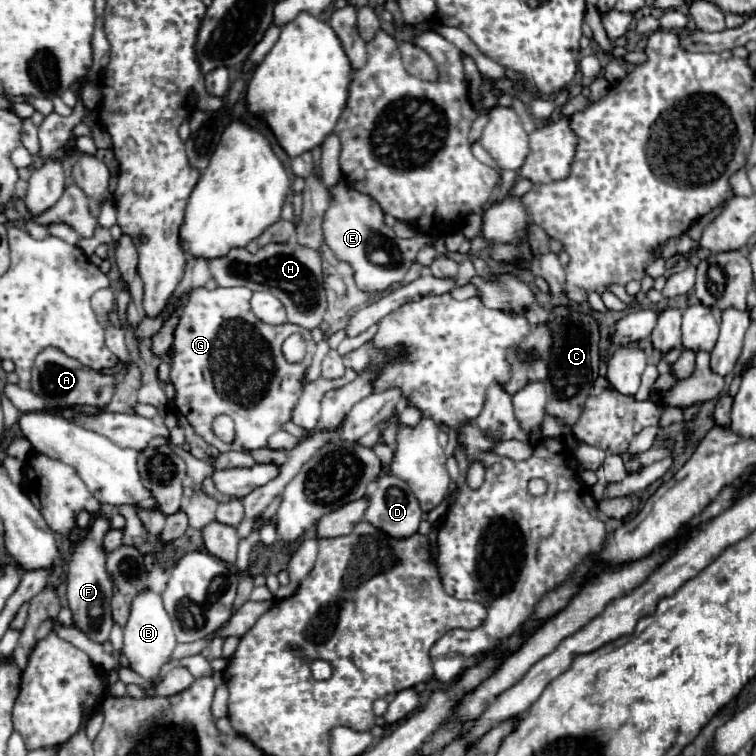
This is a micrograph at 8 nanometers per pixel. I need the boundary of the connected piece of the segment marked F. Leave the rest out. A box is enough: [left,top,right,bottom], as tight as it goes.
[68,518,114,642]

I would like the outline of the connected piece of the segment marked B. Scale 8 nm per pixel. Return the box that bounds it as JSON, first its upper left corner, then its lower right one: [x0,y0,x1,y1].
[122,590,176,680]

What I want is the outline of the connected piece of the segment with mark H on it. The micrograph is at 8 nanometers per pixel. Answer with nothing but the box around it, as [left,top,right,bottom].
[208,244,326,328]

